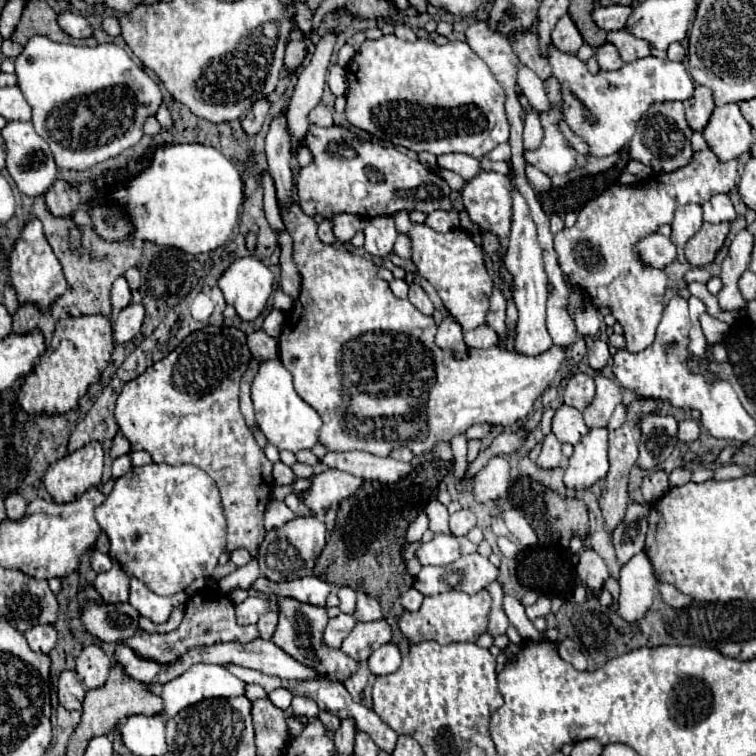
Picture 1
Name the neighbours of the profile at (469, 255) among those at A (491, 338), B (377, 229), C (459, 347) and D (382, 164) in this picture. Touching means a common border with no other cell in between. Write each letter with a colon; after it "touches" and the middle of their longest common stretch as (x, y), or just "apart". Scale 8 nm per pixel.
A: touches (475, 328)
B: touches (394, 225)
C: touches (457, 321)
D: touches (400, 211)

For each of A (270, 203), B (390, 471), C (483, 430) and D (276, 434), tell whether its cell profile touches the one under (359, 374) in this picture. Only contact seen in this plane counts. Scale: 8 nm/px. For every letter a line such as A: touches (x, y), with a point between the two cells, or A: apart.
A: touches (281, 219)
B: touches (359, 451)
C: touches (481, 423)
D: touches (301, 397)

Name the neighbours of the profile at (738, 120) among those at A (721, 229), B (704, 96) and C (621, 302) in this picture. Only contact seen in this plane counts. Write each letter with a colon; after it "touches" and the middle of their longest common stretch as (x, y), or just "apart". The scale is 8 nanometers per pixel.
A: apart
B: touches (709, 119)
C: touches (719, 158)

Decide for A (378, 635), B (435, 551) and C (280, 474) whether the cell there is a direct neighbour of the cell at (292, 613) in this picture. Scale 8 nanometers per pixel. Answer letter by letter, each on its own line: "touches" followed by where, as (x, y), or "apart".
A: touches (349, 655)
B: apart
C: apart

